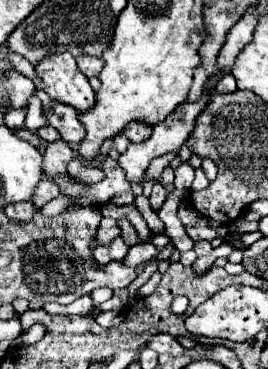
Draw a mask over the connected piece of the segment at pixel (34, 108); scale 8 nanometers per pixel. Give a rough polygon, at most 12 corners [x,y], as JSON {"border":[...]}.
{"border":[[37,97],[29,101],[24,126],[37,131],[49,123]]}

